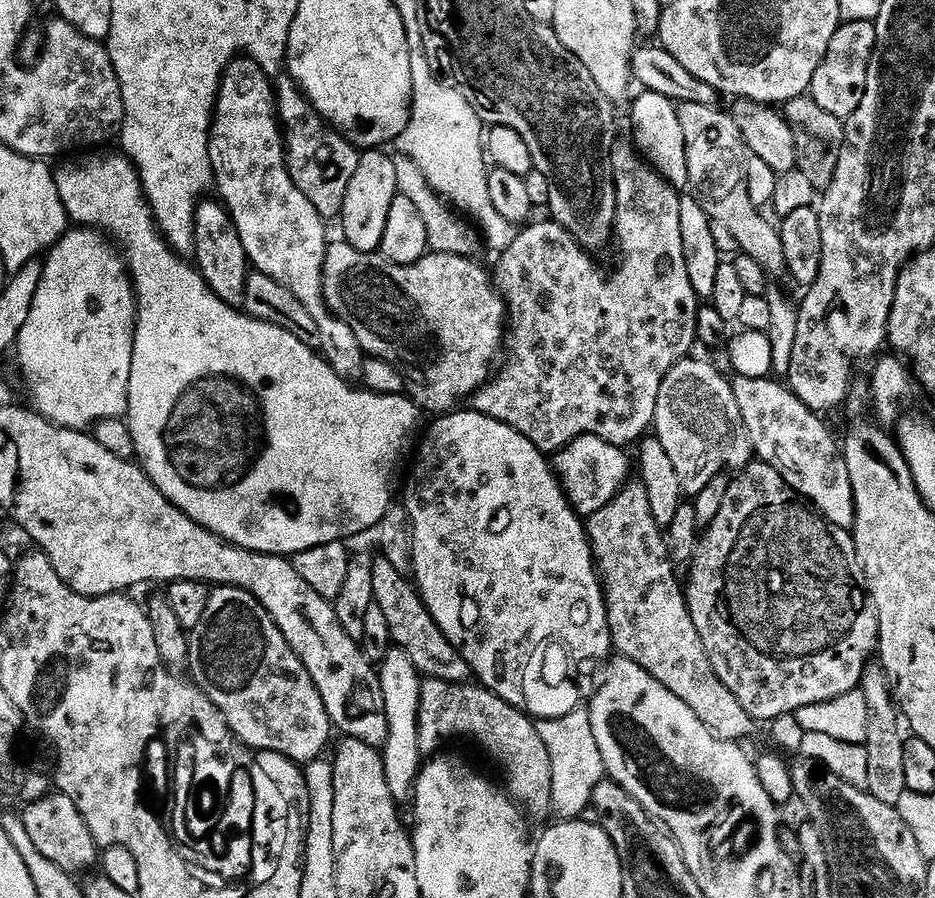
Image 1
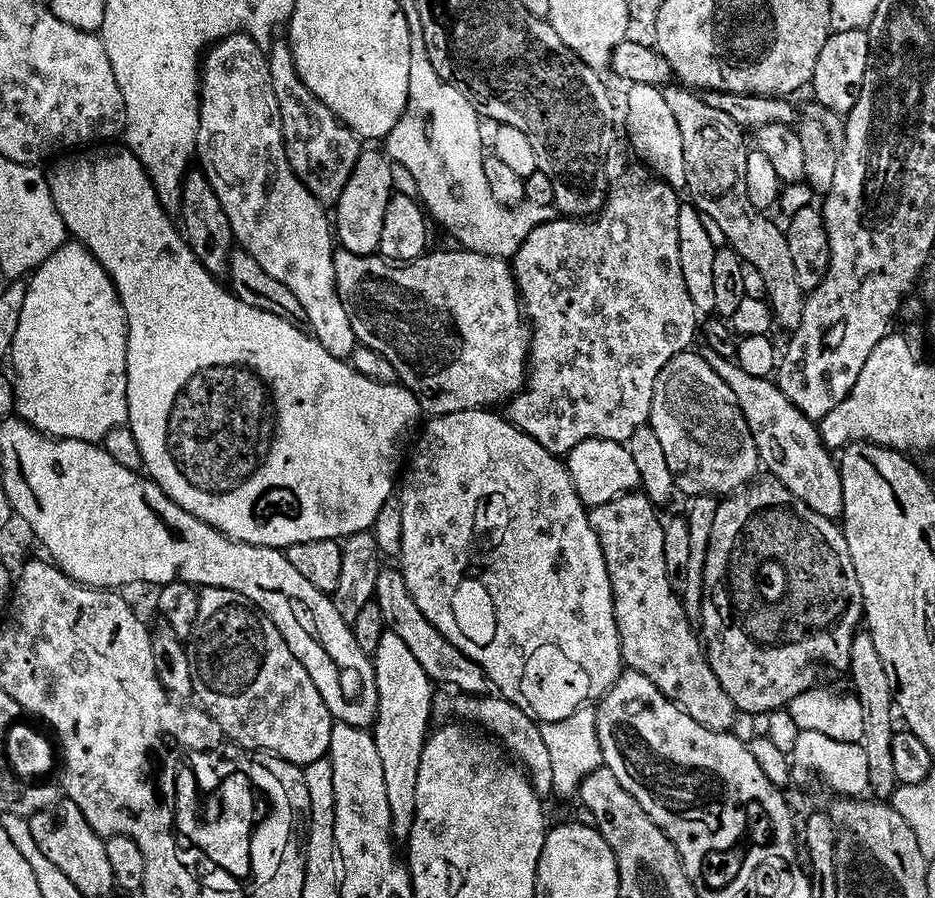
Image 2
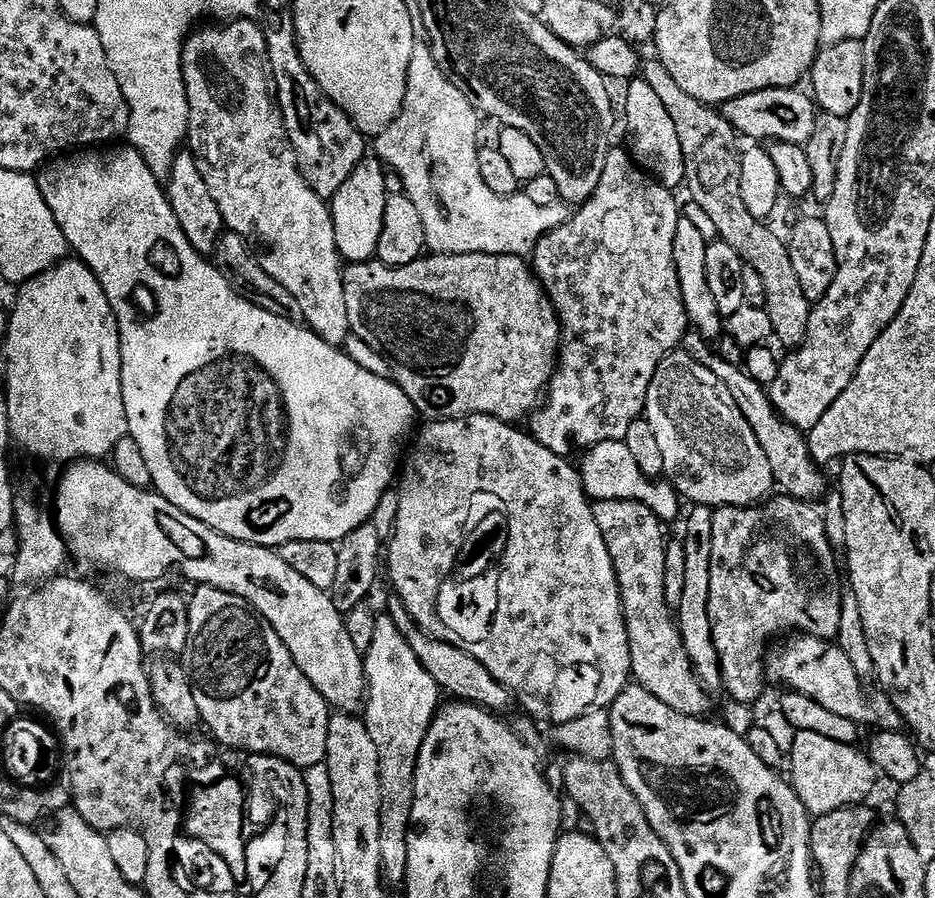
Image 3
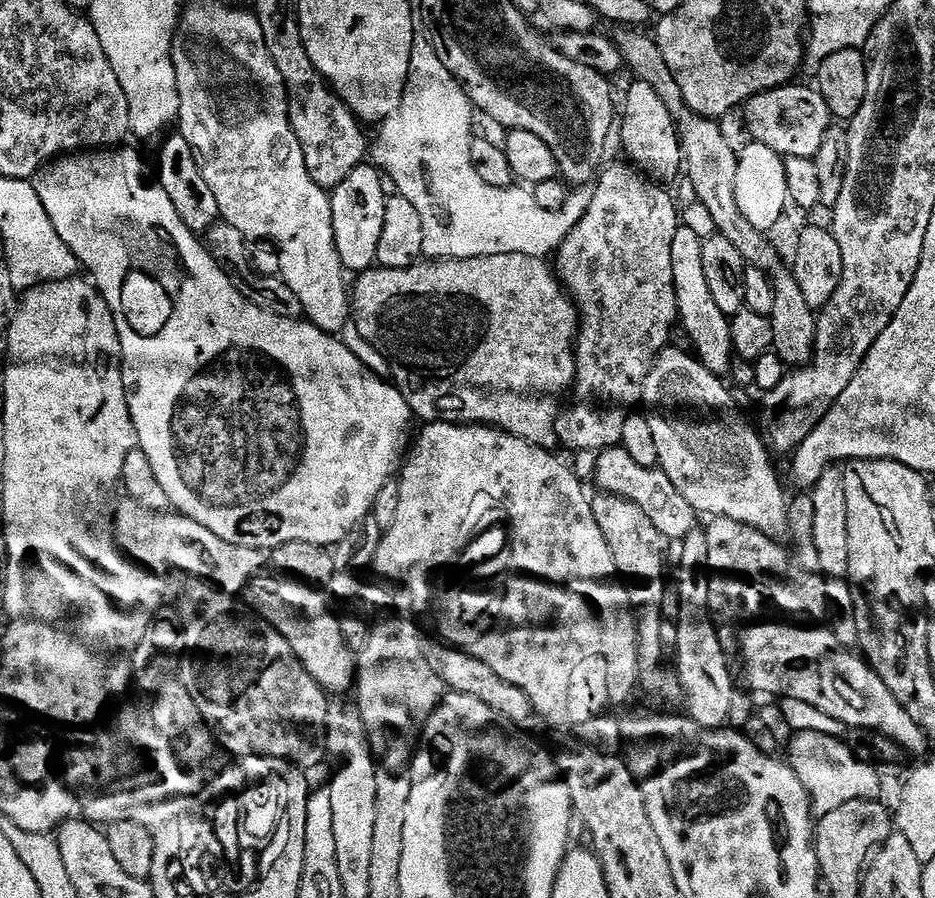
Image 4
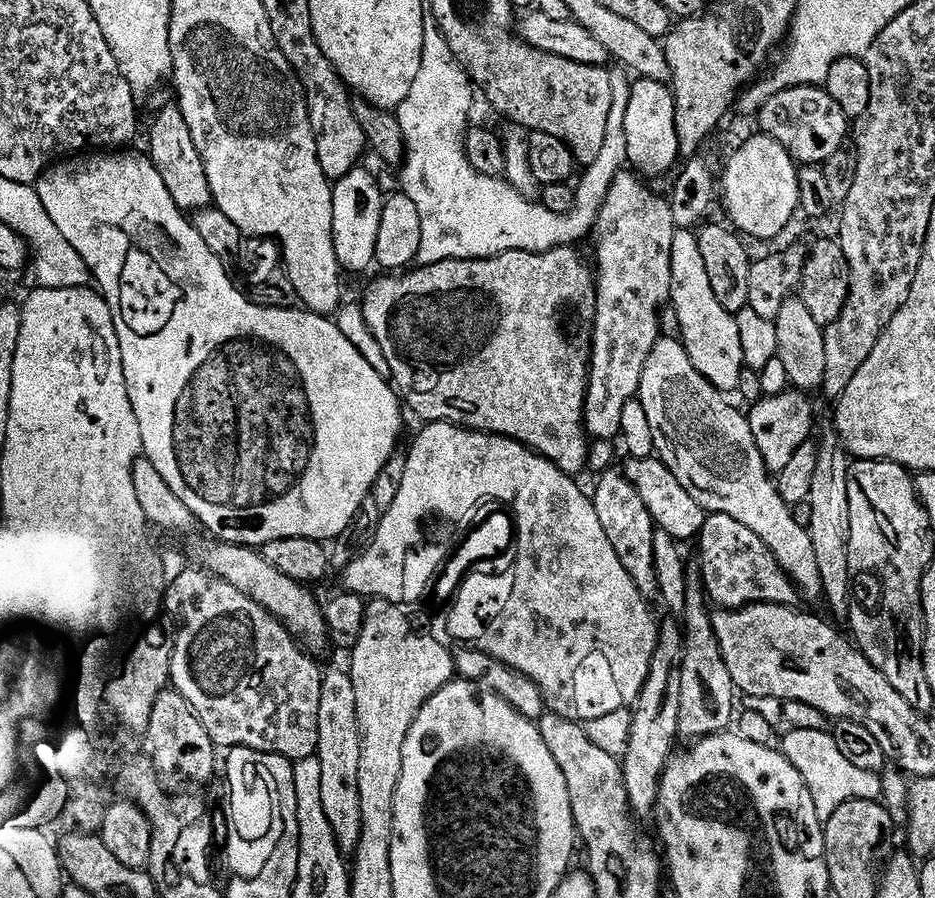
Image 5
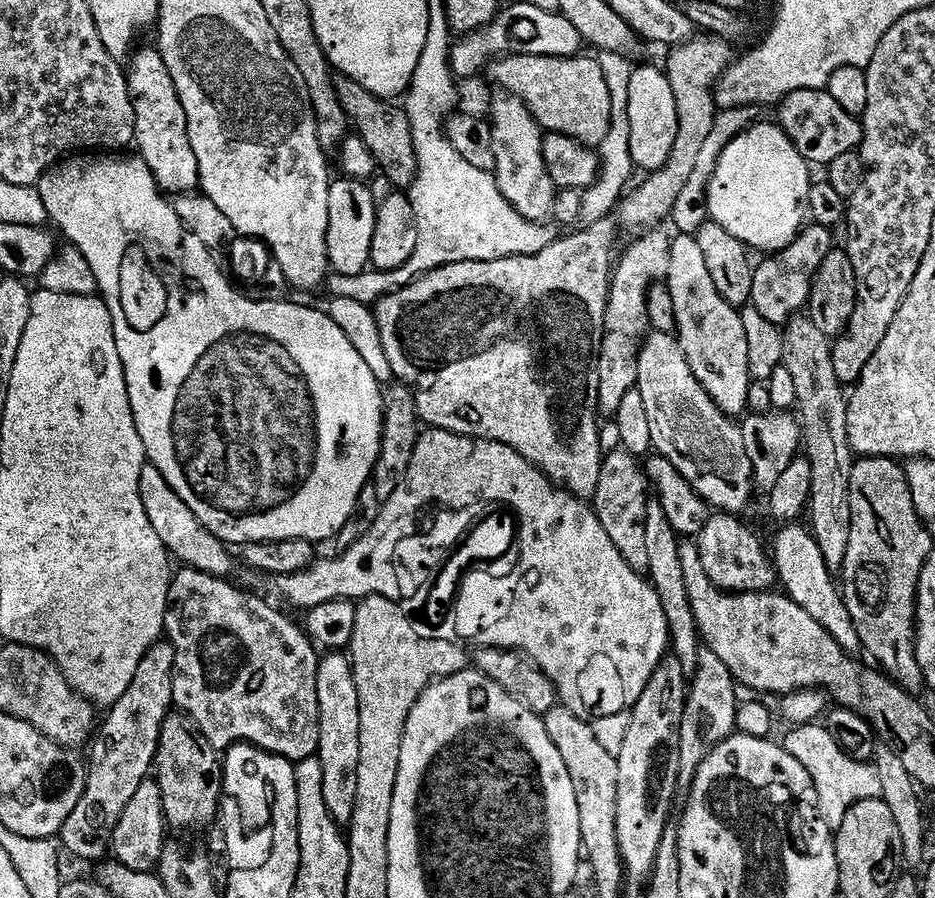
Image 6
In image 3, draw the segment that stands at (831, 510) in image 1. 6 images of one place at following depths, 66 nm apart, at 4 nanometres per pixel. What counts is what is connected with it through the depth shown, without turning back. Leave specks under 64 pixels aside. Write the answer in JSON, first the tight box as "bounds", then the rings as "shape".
{"bounds":[680,330,828,502],"shape":[[[695,330],[687,332],[680,348],[699,365],[706,366],[712,374],[716,374],[721,379],[722,384],[730,391],[730,396],[734,398],[735,404],[742,410],[743,416],[750,424],[751,429],[754,430],[755,437],[758,438],[759,444],[766,453],[773,481],[779,487],[781,485],[783,487],[781,489],[796,500],[808,502],[815,500],[814,498],[823,499],[828,492],[826,480],[821,473],[823,471],[809,452],[807,437],[799,428],[785,422],[773,406],[772,400],[769,399],[767,389],[757,380],[750,378],[743,367],[725,362],[724,358],[717,353],[713,345],[700,332]]]}

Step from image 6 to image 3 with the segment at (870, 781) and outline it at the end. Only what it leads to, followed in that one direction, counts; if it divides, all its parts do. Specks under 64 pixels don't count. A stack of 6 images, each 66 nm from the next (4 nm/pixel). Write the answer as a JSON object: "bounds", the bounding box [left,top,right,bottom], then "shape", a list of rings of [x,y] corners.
{"bounds":[790,732,878,817],"shape":[[[796,732],[793,737],[792,748],[790,744],[790,764],[792,760],[790,783],[809,817],[825,816],[834,810],[860,806],[867,801],[864,799],[876,788],[878,773],[867,755],[861,749],[859,752],[859,747],[842,742],[833,742],[830,738],[822,738],[822,734],[810,734],[809,732]]]}

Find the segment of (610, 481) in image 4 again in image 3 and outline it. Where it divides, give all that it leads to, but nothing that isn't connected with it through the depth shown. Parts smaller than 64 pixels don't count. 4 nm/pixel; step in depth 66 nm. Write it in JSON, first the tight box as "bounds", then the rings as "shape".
{"bounds":[578,440,682,522],"shape":[[[623,440],[595,444],[593,448],[587,449],[583,456],[584,461],[579,461],[578,471],[584,493],[588,495],[589,500],[593,502],[633,500],[639,504],[645,504],[650,510],[654,510],[654,514],[661,522],[681,519],[682,497],[680,493],[668,483],[667,479],[652,479],[646,474],[642,474],[638,462],[634,459],[634,454],[630,454],[630,450],[626,450]]]}

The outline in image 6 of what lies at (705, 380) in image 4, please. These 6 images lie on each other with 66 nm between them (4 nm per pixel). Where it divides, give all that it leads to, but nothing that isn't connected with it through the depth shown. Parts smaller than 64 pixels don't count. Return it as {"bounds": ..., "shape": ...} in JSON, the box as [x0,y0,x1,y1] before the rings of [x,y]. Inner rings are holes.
{"bounds":[636,331,861,654],"shape":[[[649,331],[644,337],[643,344],[640,345],[640,357],[638,358],[638,378],[636,383],[642,394],[642,402],[646,406],[646,414],[650,417],[650,438],[652,439],[652,447],[662,458],[666,458],[670,462],[670,466],[674,466],[674,470],[678,470],[678,474],[682,474],[682,478],[686,478],[686,482],[690,482],[690,486],[694,486],[694,490],[707,502],[713,509],[719,510],[724,514],[740,514],[740,511],[748,504],[748,499],[754,493],[754,485],[752,482],[752,467],[750,466],[750,458],[746,458],[746,442],[742,442],[742,430],[740,424],[731,416],[727,416],[710,398],[710,394],[706,394],[706,390],[702,386],[702,382],[698,382],[698,378],[694,378],[694,370],[690,370],[690,362],[686,362],[686,354],[682,350],[679,339],[670,333],[658,333]],[[796,522],[789,523],[776,536],[772,548],[770,544],[770,556],[774,561],[774,567],[778,577],[779,587],[784,595],[789,596],[818,626],[826,629],[833,638],[844,647],[849,654],[861,651],[860,635],[850,618],[850,610],[844,604],[841,589],[834,581],[834,574],[826,566],[826,558],[822,558],[822,550],[818,550],[818,542],[813,538],[807,527],[799,528]]]}

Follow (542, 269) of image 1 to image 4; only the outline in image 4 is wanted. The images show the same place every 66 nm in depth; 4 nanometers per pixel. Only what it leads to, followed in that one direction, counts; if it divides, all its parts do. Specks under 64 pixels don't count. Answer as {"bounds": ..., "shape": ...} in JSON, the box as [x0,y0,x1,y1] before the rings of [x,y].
{"bounds":[554,163,682,454],"shape":[[[609,163],[601,171],[594,184],[593,201],[590,203],[589,210],[554,253],[554,271],[560,277],[568,295],[576,304],[576,311],[580,314],[580,331],[576,333],[576,382],[570,393],[572,408],[565,407],[563,409],[560,419],[556,422],[556,431],[561,445],[565,444],[568,448],[581,448],[584,452],[592,452],[591,454],[599,454],[605,448],[614,448],[620,444],[622,426],[626,426],[626,418],[633,411],[632,404],[639,405],[643,401],[646,378],[661,352],[669,347],[672,332],[678,327],[680,319],[678,298],[674,290],[674,262],[670,262],[670,246],[674,246],[674,234],[682,224],[682,220],[676,217],[677,201],[674,199],[673,193],[671,196],[664,189],[667,187],[661,186],[657,181],[645,176],[635,164],[623,163],[612,165]]]}

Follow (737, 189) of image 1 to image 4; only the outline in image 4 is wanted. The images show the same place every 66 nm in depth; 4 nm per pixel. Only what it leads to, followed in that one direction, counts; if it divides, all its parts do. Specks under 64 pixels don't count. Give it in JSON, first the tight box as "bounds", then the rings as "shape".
{"bounds":[614,30,817,370],"shape":[[[620,30],[617,32],[620,33],[615,33],[614,39],[618,50],[624,56],[625,65],[628,68],[632,67],[633,77],[636,80],[641,80],[650,86],[654,86],[658,98],[662,98],[662,102],[666,102],[666,110],[670,110],[672,119],[676,121],[676,132],[680,135],[680,150],[684,153],[686,161],[687,179],[692,182],[693,188],[696,190],[697,201],[700,204],[704,203],[704,208],[708,211],[708,216],[712,219],[713,226],[716,227],[713,229],[719,235],[730,238],[730,242],[734,242],[734,246],[738,246],[738,250],[742,250],[742,254],[749,265],[762,270],[772,282],[774,310],[770,319],[772,321],[772,329],[774,330],[772,348],[776,355],[780,356],[784,365],[792,370],[811,364],[816,355],[817,313],[810,306],[810,302],[806,302],[806,297],[802,295],[802,286],[798,286],[793,269],[776,253],[776,248],[771,239],[765,233],[759,232],[754,226],[750,226],[750,222],[746,220],[742,210],[738,208],[738,198],[736,197],[736,179],[738,178],[737,149],[732,149],[732,144],[728,141],[727,134],[716,125],[719,123],[715,119],[694,114],[694,110],[690,110],[690,106],[686,106],[686,98],[682,98],[682,90],[678,86],[678,82],[670,70],[670,66],[666,66],[666,58],[662,58],[662,50],[657,46],[655,39],[649,33],[647,36],[644,30]]]}

